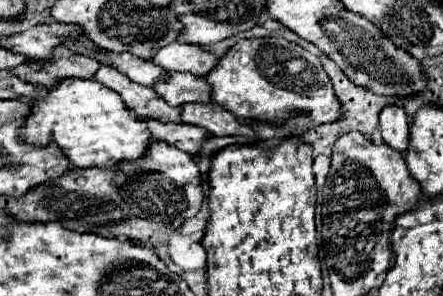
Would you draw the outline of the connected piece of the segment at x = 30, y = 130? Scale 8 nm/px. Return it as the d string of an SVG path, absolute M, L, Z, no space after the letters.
M63 80L45 100L33 102L33 112L21 126L19 136L35 146L57 142L69 160L79 168L111 170L119 162L139 160L151 142L151 132L145 118L133 114L123 98L97 80Z

